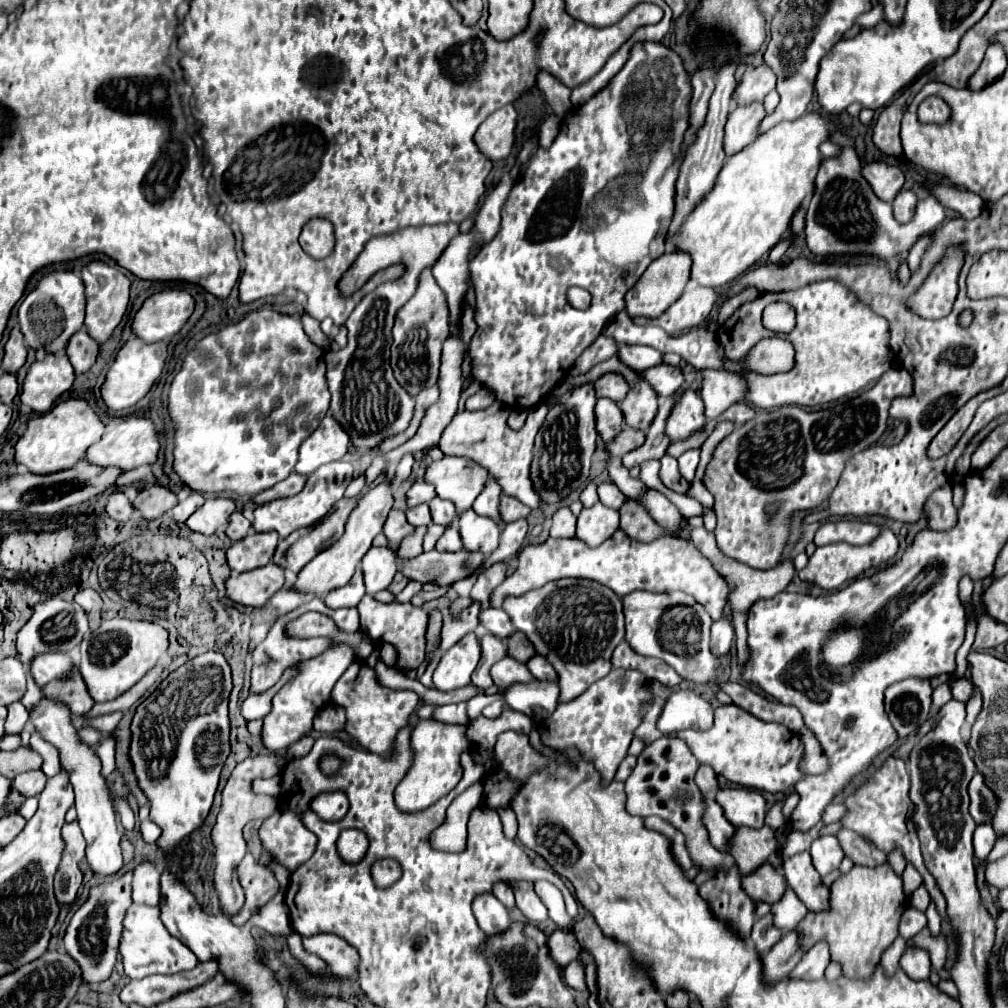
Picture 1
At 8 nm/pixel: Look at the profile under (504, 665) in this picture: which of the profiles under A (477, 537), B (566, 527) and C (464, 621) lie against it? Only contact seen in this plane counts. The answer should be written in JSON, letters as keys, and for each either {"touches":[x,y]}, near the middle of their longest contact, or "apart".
{"A":"apart","B":"apart","C":"apart"}

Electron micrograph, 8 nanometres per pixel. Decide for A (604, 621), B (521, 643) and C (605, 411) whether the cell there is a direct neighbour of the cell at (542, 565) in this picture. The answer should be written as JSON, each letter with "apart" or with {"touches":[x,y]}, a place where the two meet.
{"A":{"touches":[562,578]},"B":"apart","C":"apart"}

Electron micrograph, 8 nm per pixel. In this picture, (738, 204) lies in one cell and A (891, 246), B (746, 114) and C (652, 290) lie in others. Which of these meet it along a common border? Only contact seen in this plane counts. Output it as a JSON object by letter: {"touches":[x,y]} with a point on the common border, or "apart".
{"A":{"touches":[814,179]},"B":{"touches":[743,147]},"C":{"touches":[688,257]}}

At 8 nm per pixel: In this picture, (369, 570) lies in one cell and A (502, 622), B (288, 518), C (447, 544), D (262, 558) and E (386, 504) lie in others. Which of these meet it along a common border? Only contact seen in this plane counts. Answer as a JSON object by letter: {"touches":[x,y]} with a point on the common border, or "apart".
{"A":"apart","B":"apart","C":"apart","D":"apart","E":{"touches":[364,554]}}

